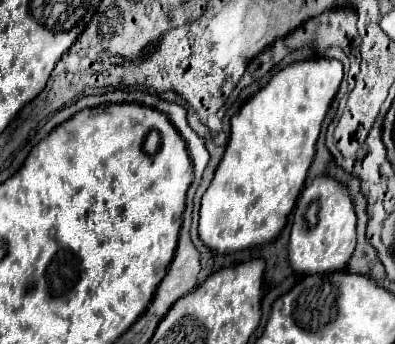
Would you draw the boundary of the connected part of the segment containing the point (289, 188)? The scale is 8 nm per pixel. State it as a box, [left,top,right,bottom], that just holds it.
[200,58,342,252]

